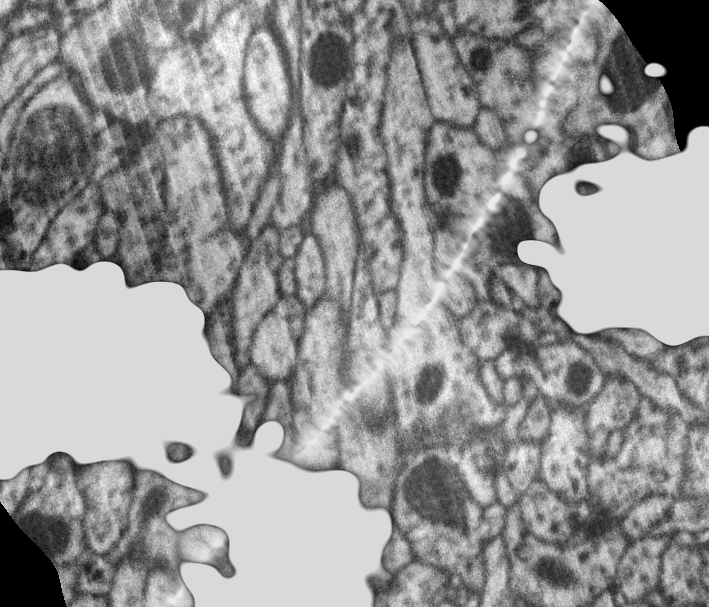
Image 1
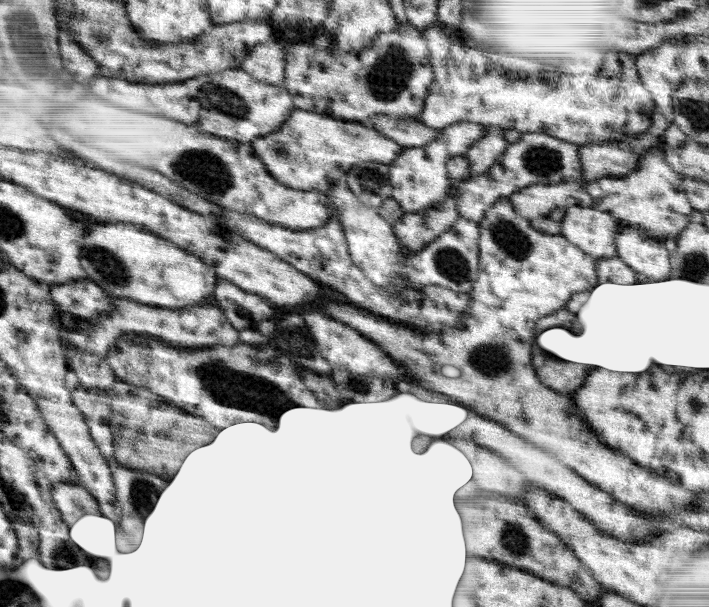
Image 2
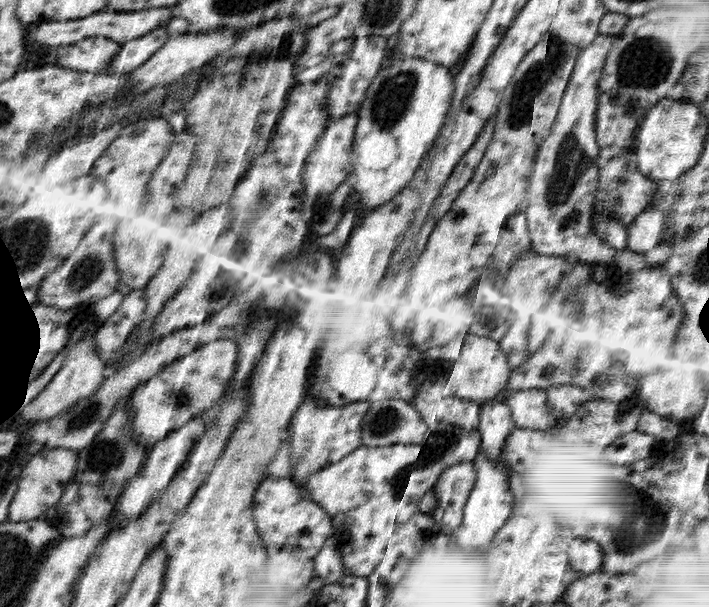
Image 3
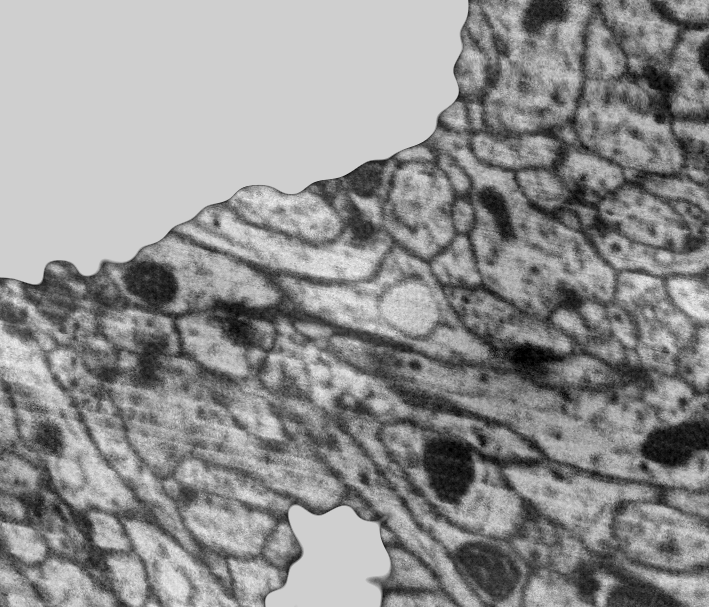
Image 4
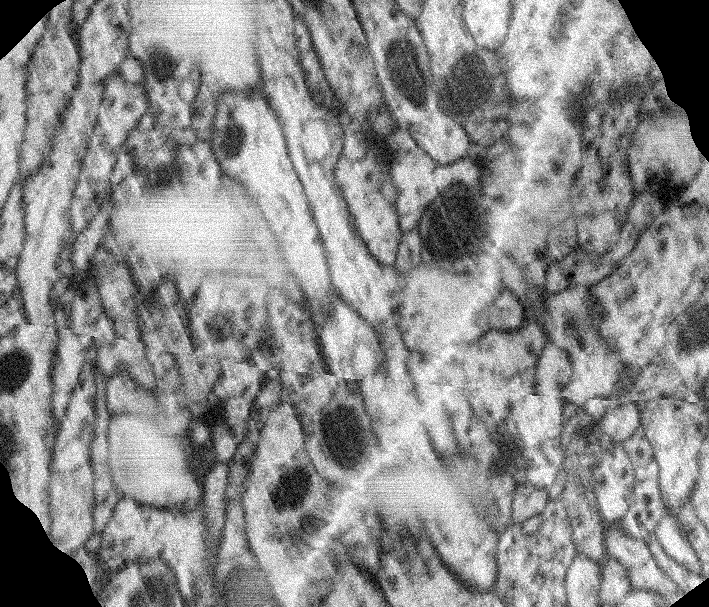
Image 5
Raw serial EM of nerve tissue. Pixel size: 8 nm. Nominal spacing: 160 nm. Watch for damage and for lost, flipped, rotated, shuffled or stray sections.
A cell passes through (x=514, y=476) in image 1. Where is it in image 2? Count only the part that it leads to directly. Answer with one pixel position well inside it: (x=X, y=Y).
(x=613, y=274)

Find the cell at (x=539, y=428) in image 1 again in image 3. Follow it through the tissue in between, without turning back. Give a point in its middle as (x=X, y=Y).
(x=394, y=556)

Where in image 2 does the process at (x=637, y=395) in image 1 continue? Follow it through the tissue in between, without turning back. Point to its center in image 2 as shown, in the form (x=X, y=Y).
(x=599, y=161)

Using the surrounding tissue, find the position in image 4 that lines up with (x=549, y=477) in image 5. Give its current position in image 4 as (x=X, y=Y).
(x=604, y=272)

